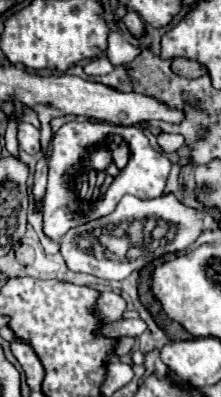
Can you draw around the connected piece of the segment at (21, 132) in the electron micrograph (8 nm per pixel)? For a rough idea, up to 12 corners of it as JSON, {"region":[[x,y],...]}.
{"region":[[18,124],[18,144],[28,154],[40,152],[40,130]]}

